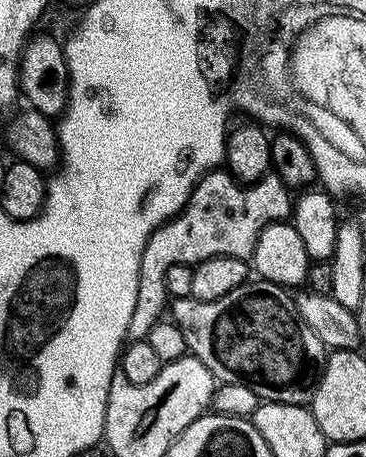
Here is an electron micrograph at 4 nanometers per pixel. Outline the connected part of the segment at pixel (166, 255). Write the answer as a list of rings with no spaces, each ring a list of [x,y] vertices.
[[[226,169],[210,170],[204,178],[196,182],[186,206],[180,214],[170,218],[168,222],[153,230],[145,244],[145,252],[141,252],[141,268],[137,276],[137,304],[133,304],[133,316],[129,320],[129,334],[132,339],[139,340],[155,325],[157,318],[151,305],[155,302],[155,286],[162,280],[165,272],[173,268],[173,264],[185,264],[194,267],[205,260],[213,260],[217,256],[233,256],[244,260],[250,259],[257,248],[257,240],[261,232],[269,224],[285,222],[293,214],[293,192],[274,172],[266,174],[256,182],[238,182]]]

